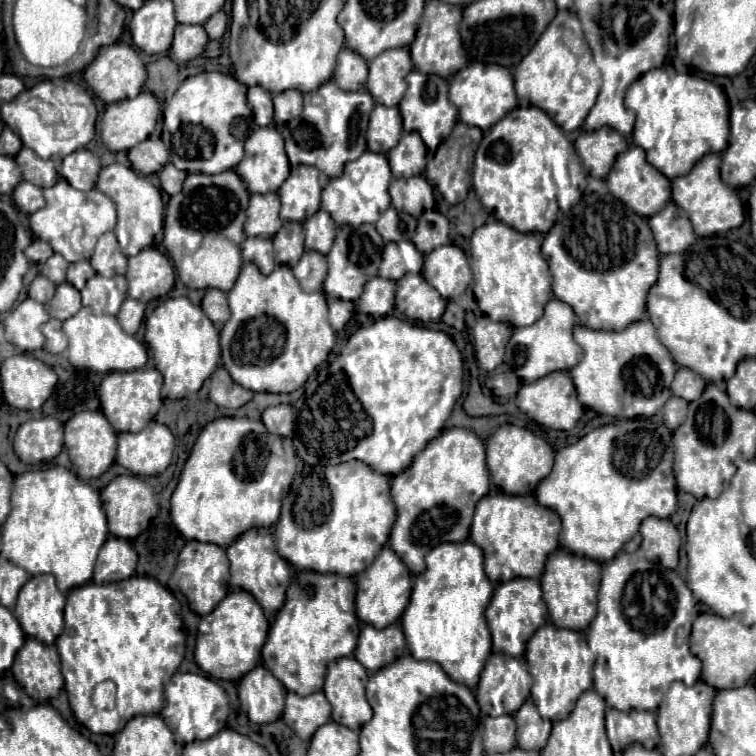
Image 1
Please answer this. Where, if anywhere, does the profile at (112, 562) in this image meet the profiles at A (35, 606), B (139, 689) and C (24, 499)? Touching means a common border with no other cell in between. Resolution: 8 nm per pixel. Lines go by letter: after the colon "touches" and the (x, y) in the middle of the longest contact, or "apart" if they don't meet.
A: apart
B: touches (112, 580)
C: touches (97, 557)

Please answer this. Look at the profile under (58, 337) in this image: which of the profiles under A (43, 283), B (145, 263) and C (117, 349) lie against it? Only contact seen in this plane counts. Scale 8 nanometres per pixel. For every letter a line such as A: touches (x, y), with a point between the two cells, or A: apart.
A: apart
B: apart
C: touches (66, 337)

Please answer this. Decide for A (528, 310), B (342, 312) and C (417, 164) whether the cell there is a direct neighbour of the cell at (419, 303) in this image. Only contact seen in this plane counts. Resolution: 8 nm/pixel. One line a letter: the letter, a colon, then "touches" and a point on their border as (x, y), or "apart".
A: apart
B: apart
C: apart

